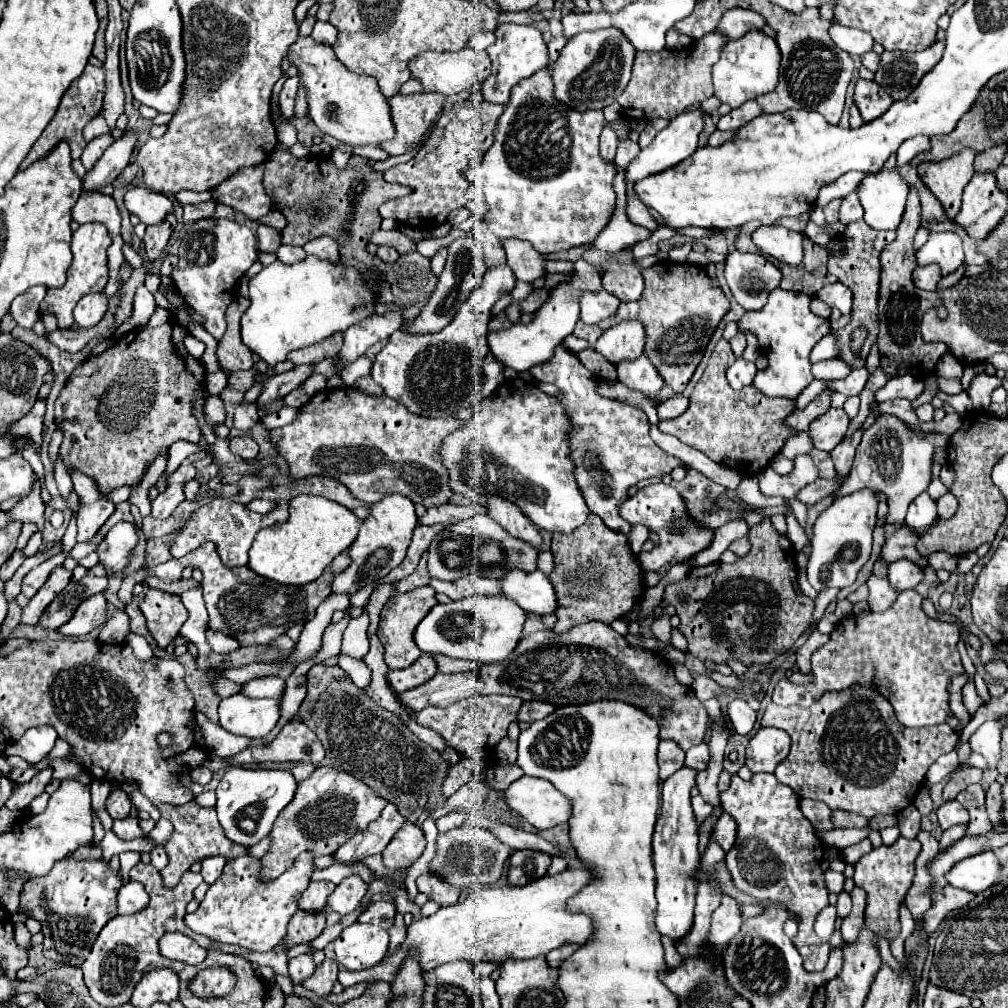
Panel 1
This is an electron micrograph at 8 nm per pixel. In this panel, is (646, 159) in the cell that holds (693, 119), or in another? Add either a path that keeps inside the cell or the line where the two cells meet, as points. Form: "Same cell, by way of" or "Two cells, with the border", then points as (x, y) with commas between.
Same cell, by way of (672, 140)

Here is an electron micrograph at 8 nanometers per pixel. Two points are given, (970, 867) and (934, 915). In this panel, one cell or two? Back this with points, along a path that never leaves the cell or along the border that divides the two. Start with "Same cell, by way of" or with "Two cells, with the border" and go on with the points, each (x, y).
Two cells, with the border (946, 878), (953, 886), (956, 886), (957, 888), (963, 890), (968, 890), (969, 892), (973, 892), (973, 894), (976, 895)

